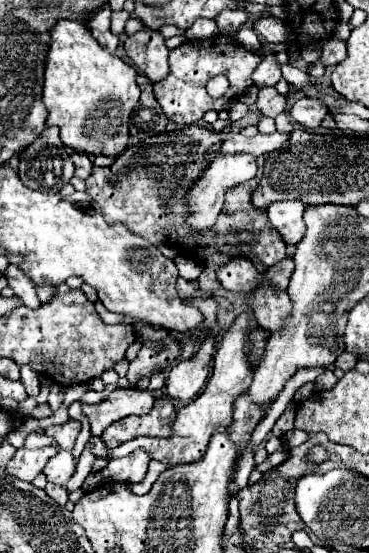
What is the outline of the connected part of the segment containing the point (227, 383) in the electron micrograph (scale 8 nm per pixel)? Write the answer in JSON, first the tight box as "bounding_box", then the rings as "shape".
{"bounding_box":[109,312,255,466],"shape":[[[247,312],[239,314],[235,318],[235,322],[231,324],[231,328],[225,332],[223,340],[219,342],[217,346],[217,352],[215,352],[215,358],[213,358],[213,374],[211,374],[211,380],[207,382],[205,390],[193,400],[189,402],[187,406],[183,406],[179,412],[177,412],[177,418],[175,422],[171,424],[171,430],[173,430],[173,436],[169,438],[135,438],[127,444],[121,444],[119,448],[109,450],[109,456],[115,458],[115,456],[121,456],[121,452],[133,452],[133,448],[143,448],[147,450],[149,454],[153,454],[151,458],[155,460],[165,460],[169,466],[175,466],[177,462],[195,462],[203,456],[203,450],[207,448],[207,442],[211,438],[211,434],[215,432],[215,426],[229,426],[231,424],[231,416],[233,416],[233,402],[239,394],[243,394],[247,390],[247,386],[251,384],[253,380],[253,372],[255,368],[251,366],[249,362],[249,346],[251,342],[247,340],[249,332],[253,328],[253,320]]]}

